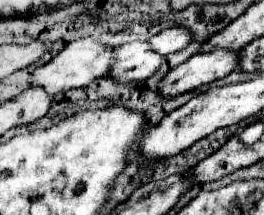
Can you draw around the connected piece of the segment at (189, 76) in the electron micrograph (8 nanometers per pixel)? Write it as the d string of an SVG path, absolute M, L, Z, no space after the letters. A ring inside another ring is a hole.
M216 48L212 52L194 54L188 62L172 68L160 82L164 96L178 96L210 84L234 72L240 66L240 52L230 48Z

